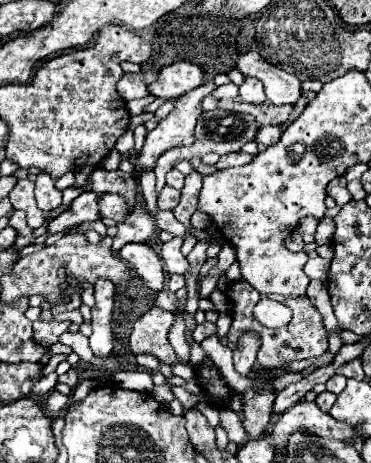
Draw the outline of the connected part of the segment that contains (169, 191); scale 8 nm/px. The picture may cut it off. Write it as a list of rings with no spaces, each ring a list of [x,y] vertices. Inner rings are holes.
[[[168,185],[158,195],[158,207],[166,209],[166,211],[172,211],[178,205],[178,201],[180,201],[180,191],[174,187],[168,187]]]

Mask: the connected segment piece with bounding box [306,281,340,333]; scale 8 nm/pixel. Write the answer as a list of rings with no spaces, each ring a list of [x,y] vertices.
[[[310,281],[306,293],[308,293],[312,305],[314,305],[314,307],[320,311],[320,315],[324,317],[326,329],[340,333],[340,327],[338,327],[338,323],[336,323],[334,311],[332,311],[332,305],[330,305],[330,297],[328,297],[328,291],[326,291],[326,283],[324,283],[324,281]]]

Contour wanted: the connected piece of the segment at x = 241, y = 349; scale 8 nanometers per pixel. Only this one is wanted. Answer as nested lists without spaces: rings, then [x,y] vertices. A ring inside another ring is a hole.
[[[246,335],[244,339],[240,339],[238,349],[234,351],[234,369],[248,377],[250,371],[256,365],[256,351],[260,347],[260,339],[256,339],[256,335]]]

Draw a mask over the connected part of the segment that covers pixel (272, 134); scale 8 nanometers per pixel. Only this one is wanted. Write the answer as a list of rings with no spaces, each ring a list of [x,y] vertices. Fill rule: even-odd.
[[[270,125],[270,127],[262,127],[262,129],[256,133],[256,139],[254,139],[254,141],[256,141],[258,145],[266,145],[266,147],[268,147],[268,145],[274,145],[278,139],[280,139],[280,127],[272,127],[272,125]]]

